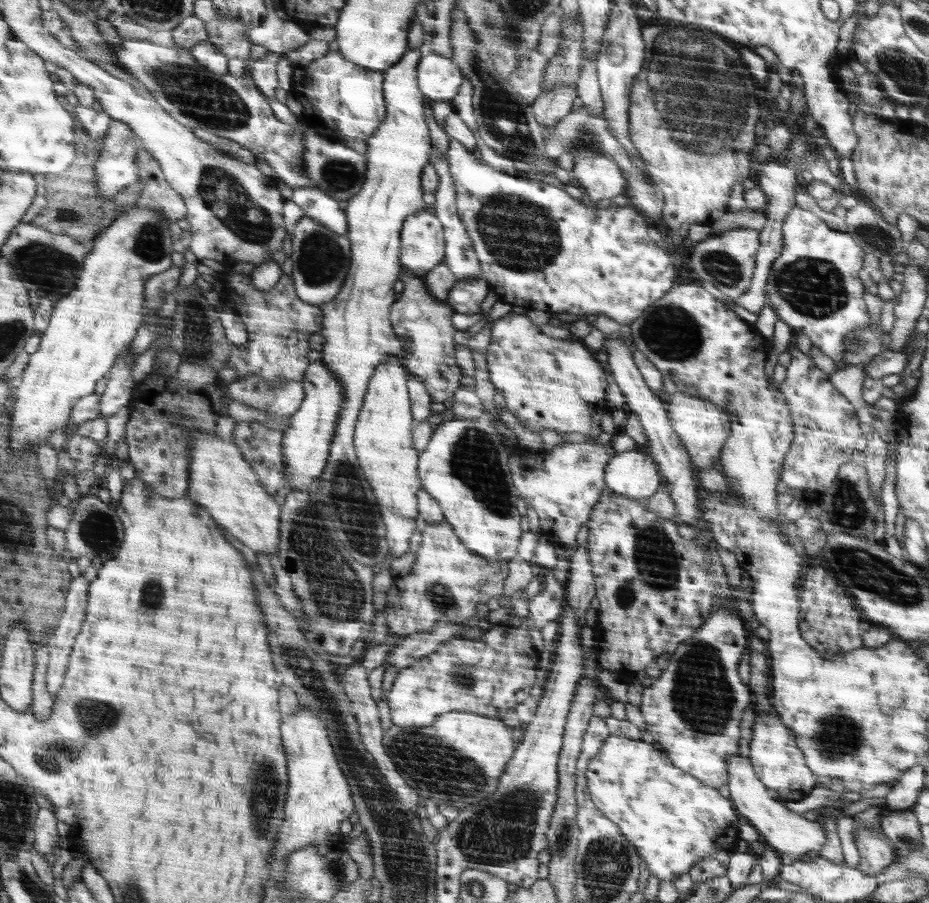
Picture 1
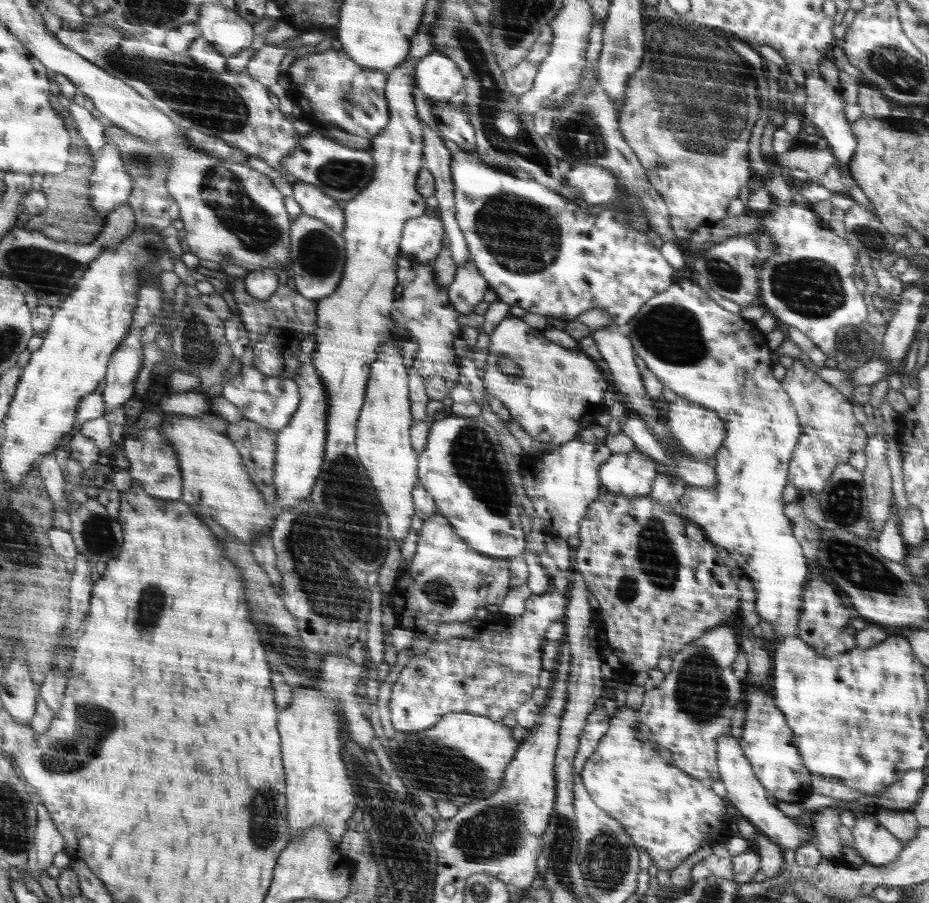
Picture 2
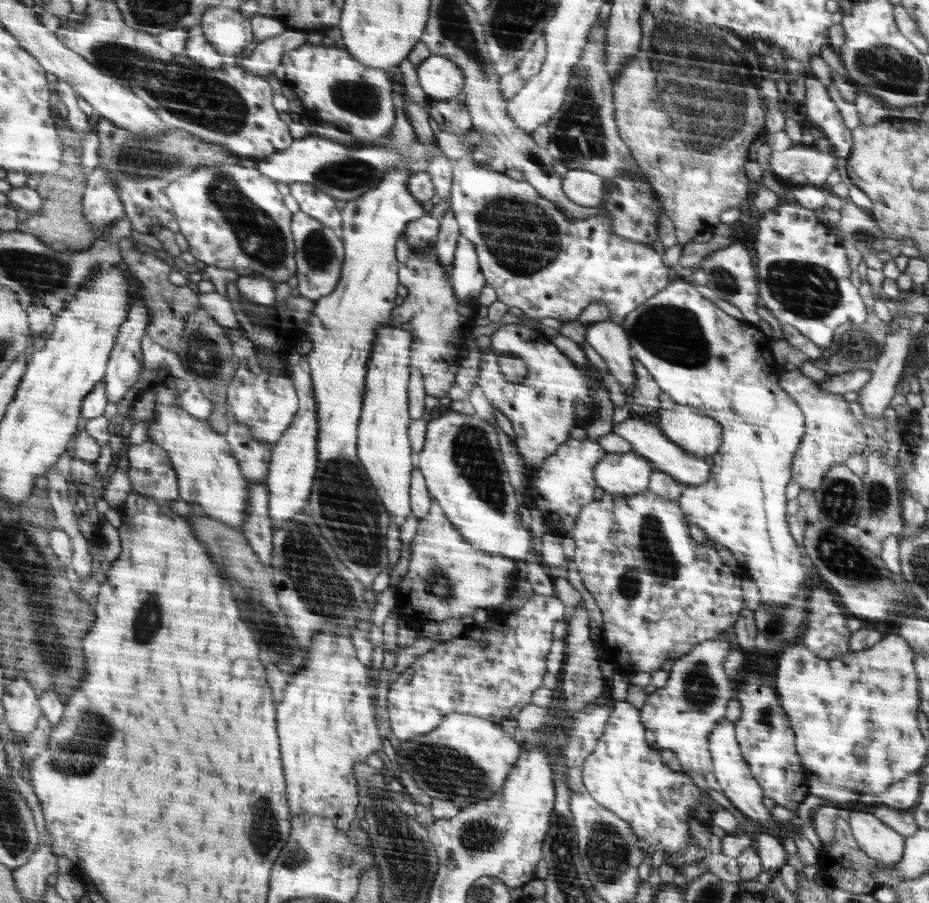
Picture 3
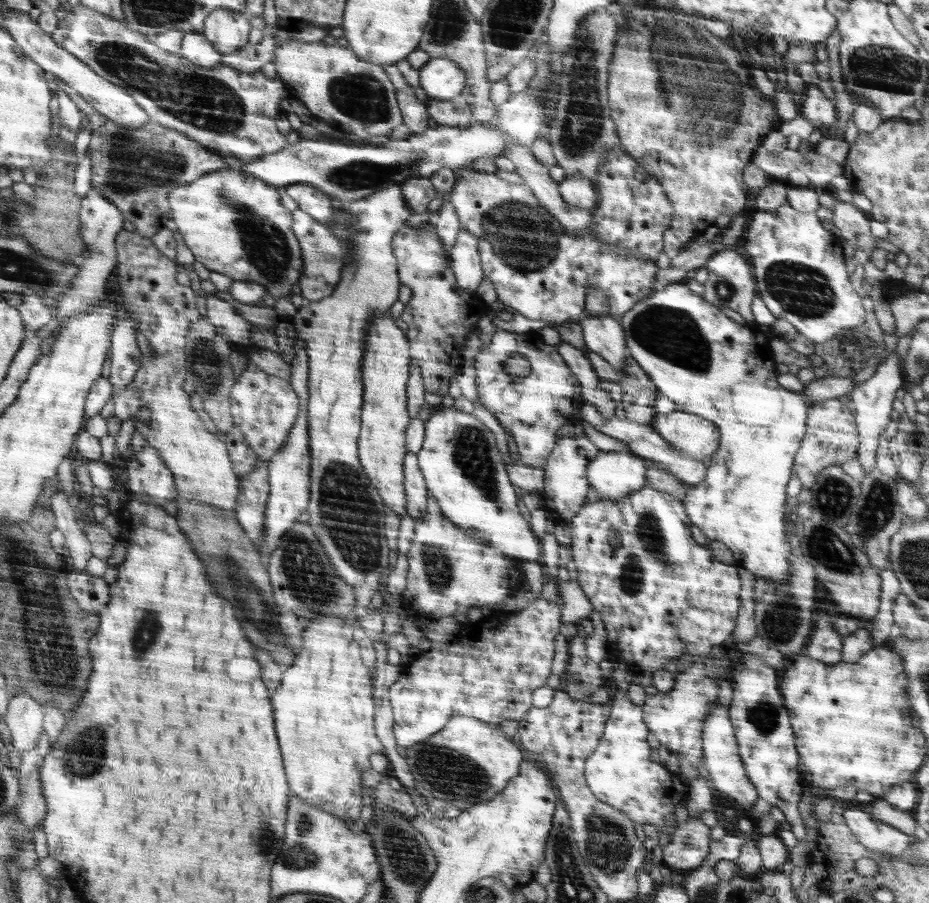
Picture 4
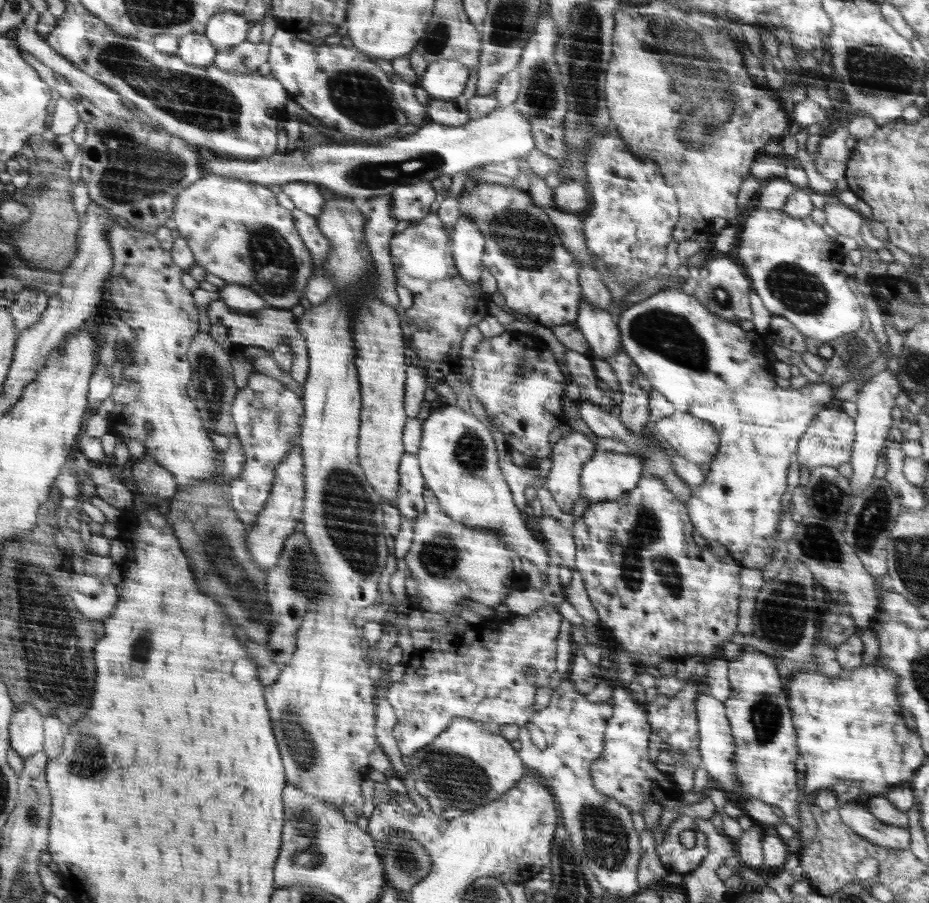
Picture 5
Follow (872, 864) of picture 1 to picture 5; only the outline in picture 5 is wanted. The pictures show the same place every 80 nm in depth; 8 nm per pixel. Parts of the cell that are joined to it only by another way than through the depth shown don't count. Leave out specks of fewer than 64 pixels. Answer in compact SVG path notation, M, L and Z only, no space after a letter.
M858 801L843 803L838 809L841 819L870 844L888 850L910 851L909 829L876 818L864 803Z

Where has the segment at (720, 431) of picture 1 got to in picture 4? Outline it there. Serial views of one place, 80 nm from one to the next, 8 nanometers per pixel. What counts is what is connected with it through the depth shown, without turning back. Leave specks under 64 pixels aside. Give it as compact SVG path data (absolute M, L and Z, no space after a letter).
M674 410L668 414L657 413L651 424L664 440L667 440L676 449L696 460L711 458L711 456L719 450L721 440L719 427L714 421L706 420L702 416L696 416L690 412Z

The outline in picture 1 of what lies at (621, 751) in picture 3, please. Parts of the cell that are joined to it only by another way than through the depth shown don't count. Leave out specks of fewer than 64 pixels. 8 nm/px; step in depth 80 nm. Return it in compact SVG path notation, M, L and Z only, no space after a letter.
M612 734L607 741L604 743L604 746L600 748L600 752L591 762L588 764L587 770L587 790L590 793L592 800L596 800L596 808L600 809L600 812L604 813L604 816L607 816L609 819L615 821L619 826L624 838L634 845L637 852L643 857L646 864L646 873L651 874L658 878L658 880L672 881L681 874L689 871L689 868L695 862L702 860L703 858L716 857L716 854L719 851L725 850L727 852L736 853L734 848L738 846L740 842L740 836L738 836L738 826L740 826L740 818L736 816L734 812L734 803L730 802L729 798L724 798L716 792L716 788L713 788L711 785L706 786L703 782L698 782L699 778L691 776L690 773L684 772L683 769L676 768L672 766L674 762L668 760L668 756L664 754L664 758L658 758L656 756L658 752L654 752L654 748L650 744L644 744L644 742L632 742L630 738L626 738L624 734Z

